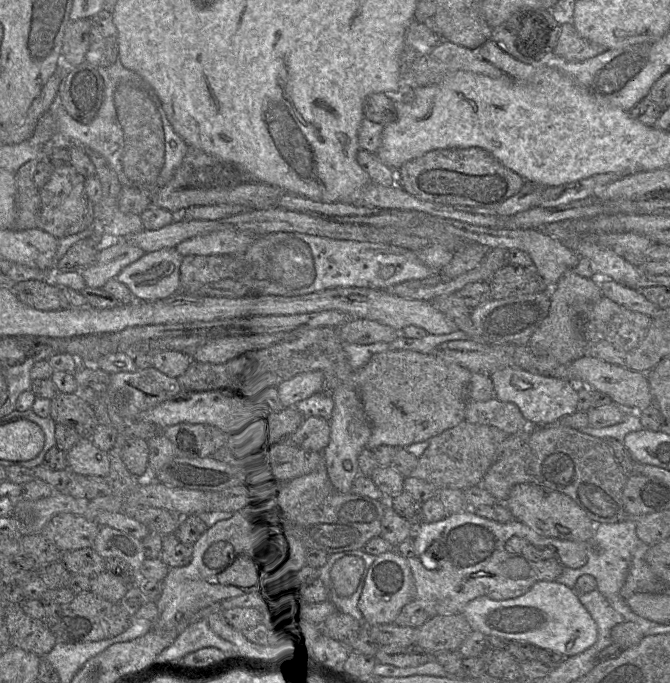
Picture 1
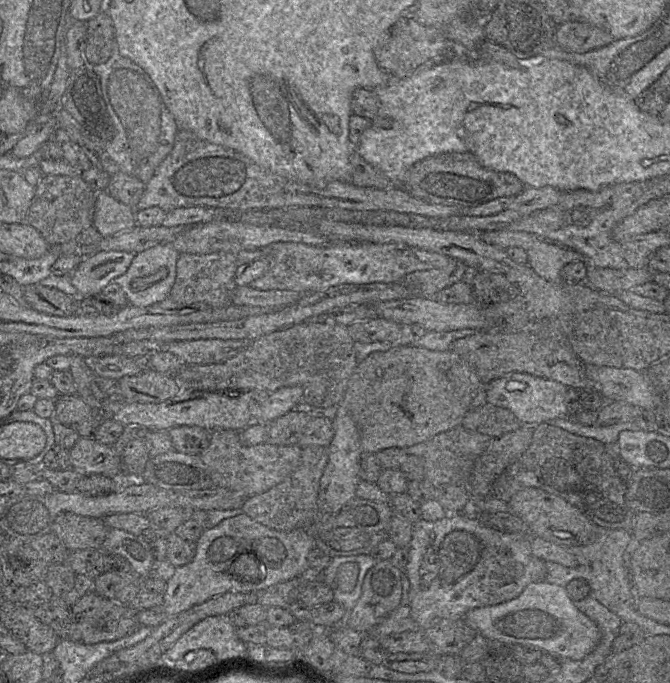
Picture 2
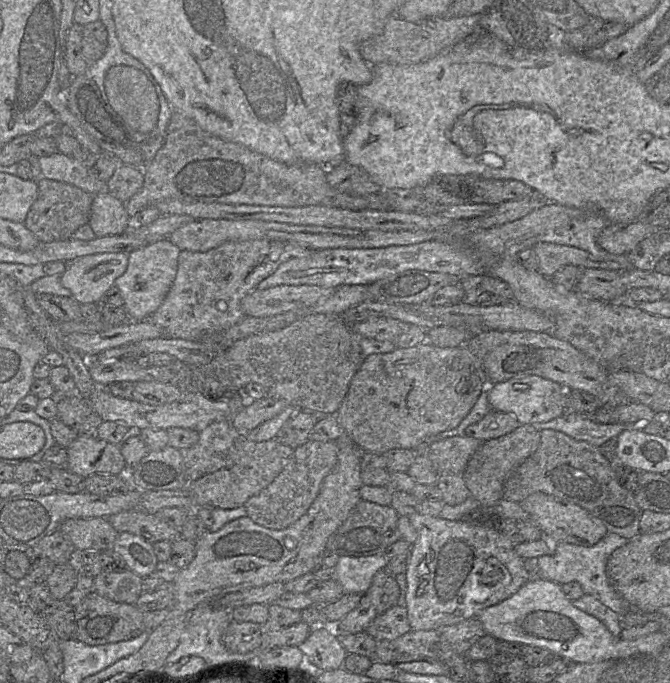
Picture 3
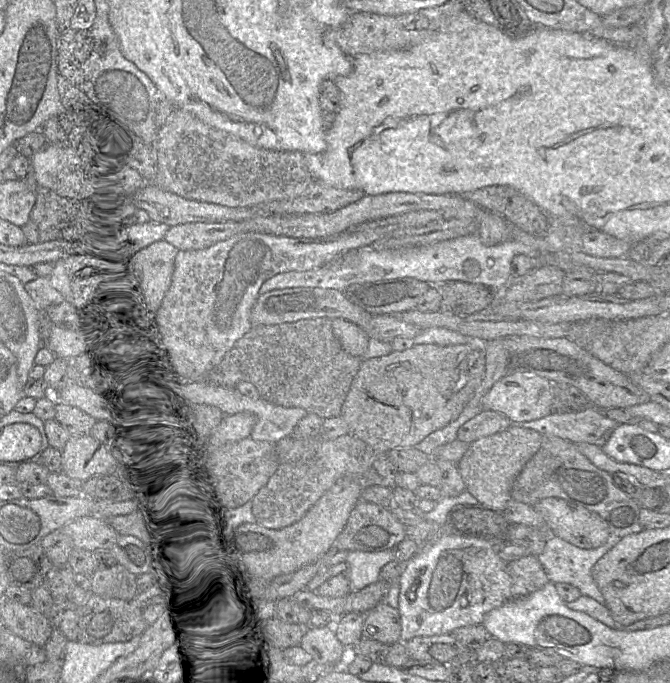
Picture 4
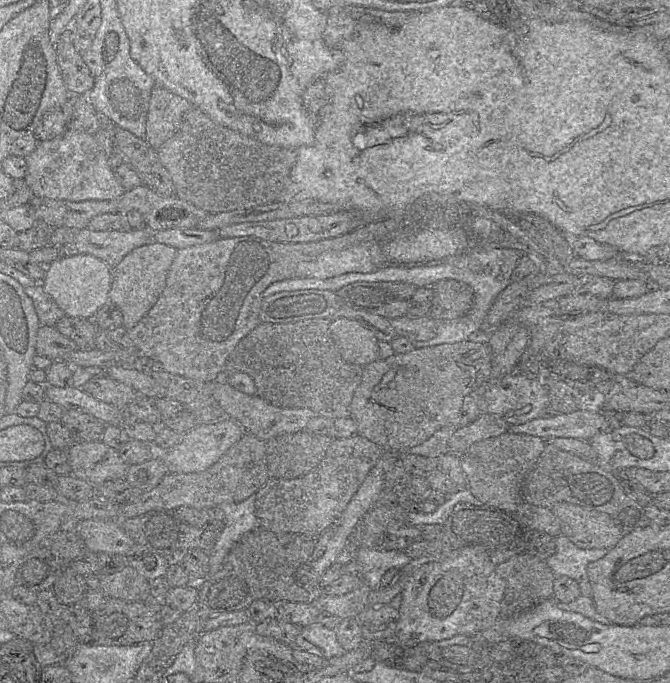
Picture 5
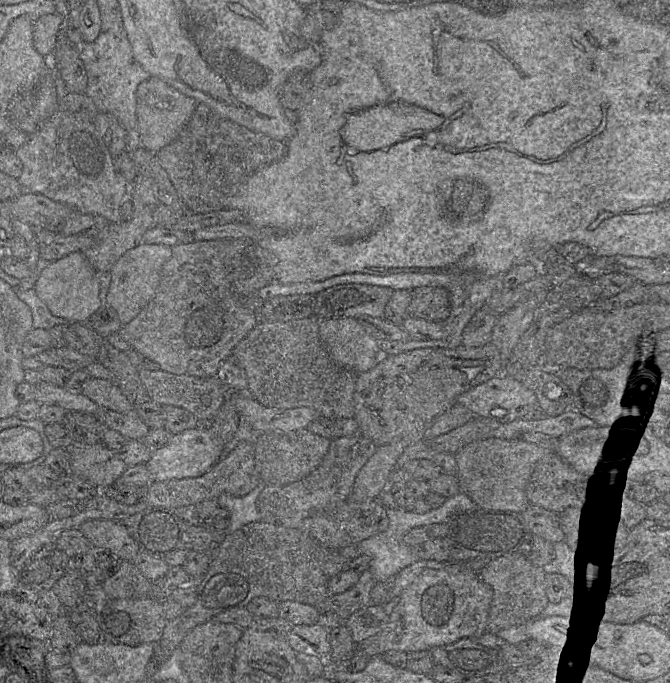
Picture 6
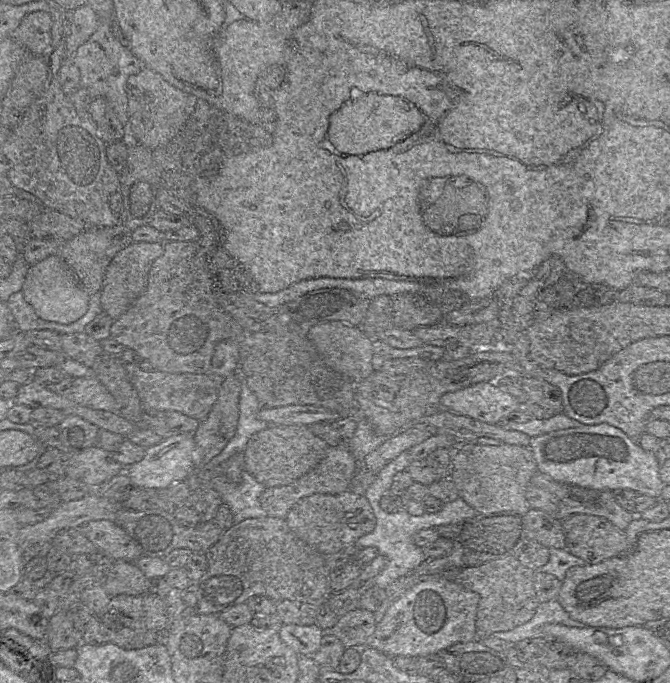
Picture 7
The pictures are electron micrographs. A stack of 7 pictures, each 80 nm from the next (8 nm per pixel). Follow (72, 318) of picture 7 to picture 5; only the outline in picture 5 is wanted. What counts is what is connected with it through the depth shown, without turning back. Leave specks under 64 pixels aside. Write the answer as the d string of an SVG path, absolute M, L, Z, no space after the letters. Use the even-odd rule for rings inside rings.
M76 254L60 257L47 265L41 284L66 316L93 319L95 313L109 300L112 281L113 270L104 261L90 254Z

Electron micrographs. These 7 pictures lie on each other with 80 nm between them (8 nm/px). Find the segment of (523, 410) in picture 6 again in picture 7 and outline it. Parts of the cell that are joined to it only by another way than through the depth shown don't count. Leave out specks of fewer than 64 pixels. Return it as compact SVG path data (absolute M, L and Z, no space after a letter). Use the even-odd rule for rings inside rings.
M479 382L445 393L440 407L487 424L501 424L519 407L519 402L494 382Z

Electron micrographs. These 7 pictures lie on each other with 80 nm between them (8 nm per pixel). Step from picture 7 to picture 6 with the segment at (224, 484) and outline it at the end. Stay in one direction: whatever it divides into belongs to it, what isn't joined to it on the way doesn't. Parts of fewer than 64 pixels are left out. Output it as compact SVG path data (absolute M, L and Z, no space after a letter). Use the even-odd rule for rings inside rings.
M260 482L250 493L242 497L236 497L228 493L221 494L217 500L220 507L230 513L230 523L226 529L226 535L240 529L246 524L261 521L258 509L258 497L266 484Z

